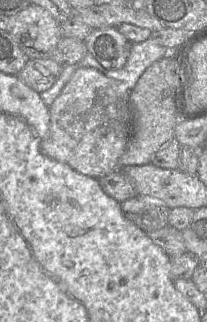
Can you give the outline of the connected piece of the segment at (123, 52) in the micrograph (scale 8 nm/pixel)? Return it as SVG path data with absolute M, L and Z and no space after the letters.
M117 27L95 28L84 40L88 52L105 68L124 67L131 44Z

